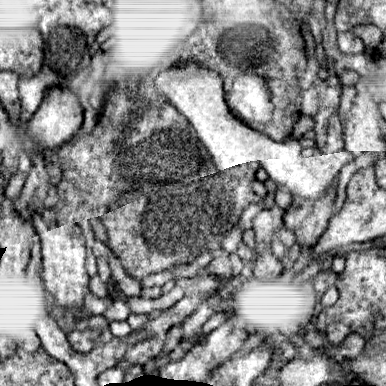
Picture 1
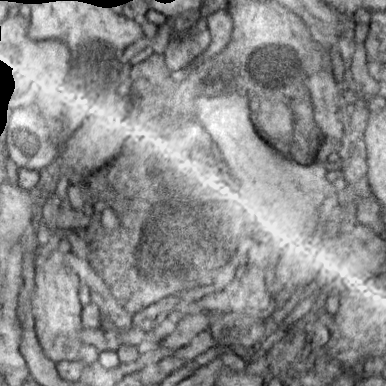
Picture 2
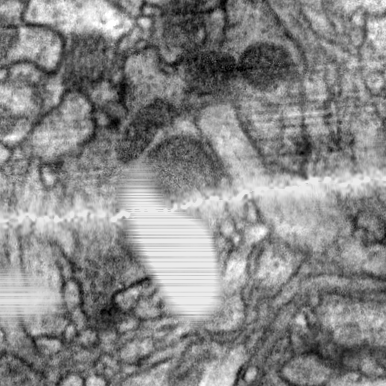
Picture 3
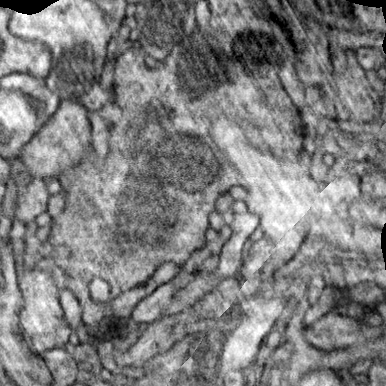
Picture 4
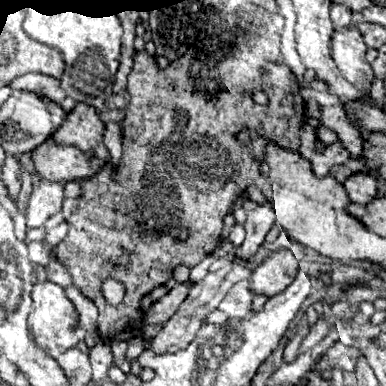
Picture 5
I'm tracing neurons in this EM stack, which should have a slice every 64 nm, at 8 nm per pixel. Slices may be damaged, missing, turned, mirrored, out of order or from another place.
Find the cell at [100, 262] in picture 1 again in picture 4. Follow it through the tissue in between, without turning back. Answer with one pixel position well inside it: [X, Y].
[73, 309]

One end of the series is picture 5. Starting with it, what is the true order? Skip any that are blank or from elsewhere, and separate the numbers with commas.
5, 4, 3, 2, 1

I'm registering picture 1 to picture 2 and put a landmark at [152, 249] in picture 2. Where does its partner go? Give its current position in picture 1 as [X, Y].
[157, 216]

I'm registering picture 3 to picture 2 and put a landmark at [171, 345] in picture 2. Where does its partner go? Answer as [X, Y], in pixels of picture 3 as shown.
[151, 327]

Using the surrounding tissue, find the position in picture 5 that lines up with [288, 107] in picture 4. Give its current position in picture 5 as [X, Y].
[290, 82]

